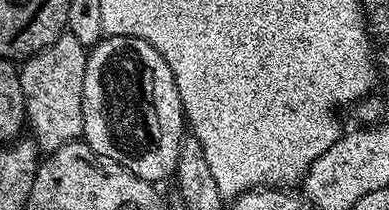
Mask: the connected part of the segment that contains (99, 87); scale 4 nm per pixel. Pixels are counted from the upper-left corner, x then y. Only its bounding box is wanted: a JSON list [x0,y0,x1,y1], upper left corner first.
[82,36,188,184]

